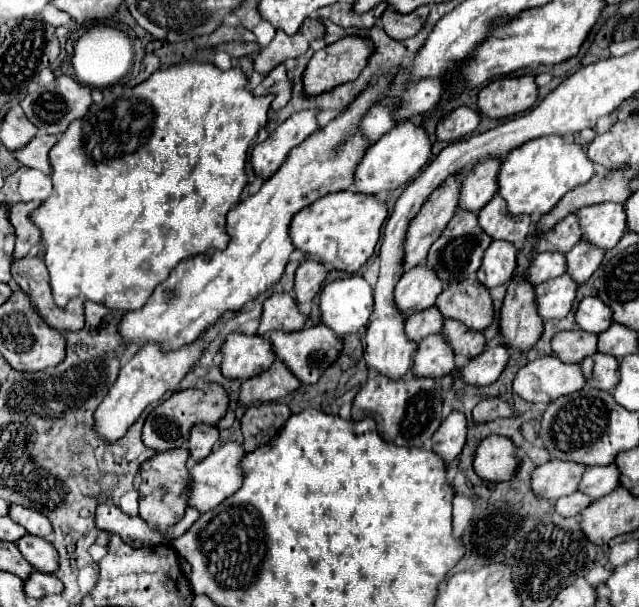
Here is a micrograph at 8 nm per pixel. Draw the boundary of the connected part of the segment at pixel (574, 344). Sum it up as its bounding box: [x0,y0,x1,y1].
[553,330,597,364]

